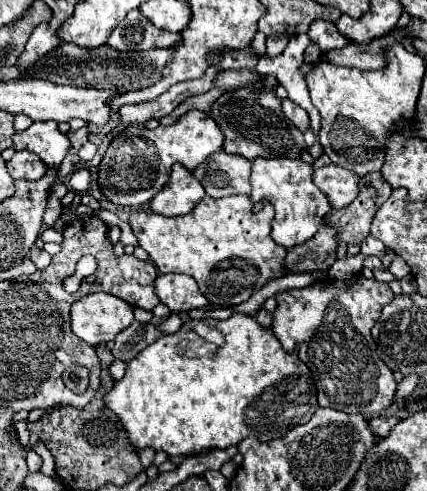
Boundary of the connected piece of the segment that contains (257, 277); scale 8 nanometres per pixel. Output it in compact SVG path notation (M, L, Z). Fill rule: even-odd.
M203 196L193 212L185 216L169 218L145 210L131 212L129 226L161 274L187 274L195 278L201 294L213 306L233 308L249 300L269 280L289 274L285 268L287 250L275 246L269 234L274 213L267 200L263 200L259 214L251 214L249 196L227 196L219 200Z

